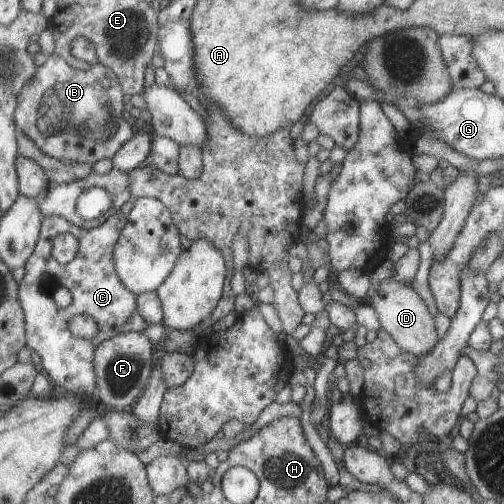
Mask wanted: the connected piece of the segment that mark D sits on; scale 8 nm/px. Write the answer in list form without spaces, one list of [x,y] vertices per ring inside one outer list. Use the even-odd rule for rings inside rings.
[[[395,278],[381,282],[368,304],[372,306],[381,328],[390,333],[396,344],[407,350],[408,353],[421,357],[432,351],[438,342],[434,319],[424,300],[410,285],[405,286]]]

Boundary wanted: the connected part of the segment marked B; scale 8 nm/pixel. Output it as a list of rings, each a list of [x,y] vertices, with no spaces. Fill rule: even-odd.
[[[55,52],[25,86],[17,123],[38,143],[39,152],[61,161],[94,165],[102,158],[113,158],[136,132],[122,117],[123,108],[124,92],[111,68],[96,63],[90,72],[81,71]]]

